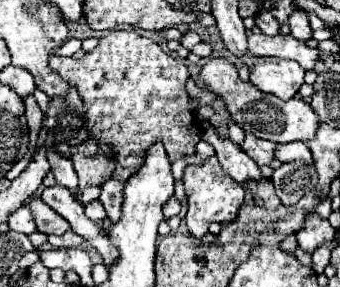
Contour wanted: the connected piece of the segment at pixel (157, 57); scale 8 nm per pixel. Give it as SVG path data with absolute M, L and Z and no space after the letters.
M114 30L106 38L100 40L100 44L88 52L82 60L66 58L52 54L50 56L50 70L54 70L58 76L62 76L72 88L78 90L82 96L84 108L86 108L86 130L88 140L98 140L98 152L106 154L110 160L114 160L116 168L110 180L102 184L100 202L108 212L108 218L116 222L120 218L120 200L122 200L122 188L138 168L142 168L148 148L156 142L162 142L170 162L176 162L184 156L196 154L196 144L202 140L202 124L194 110L190 110L190 96L186 92L186 82L190 78L188 66L182 64L182 60L176 60L168 56L158 42L152 38L140 36L134 30Z

